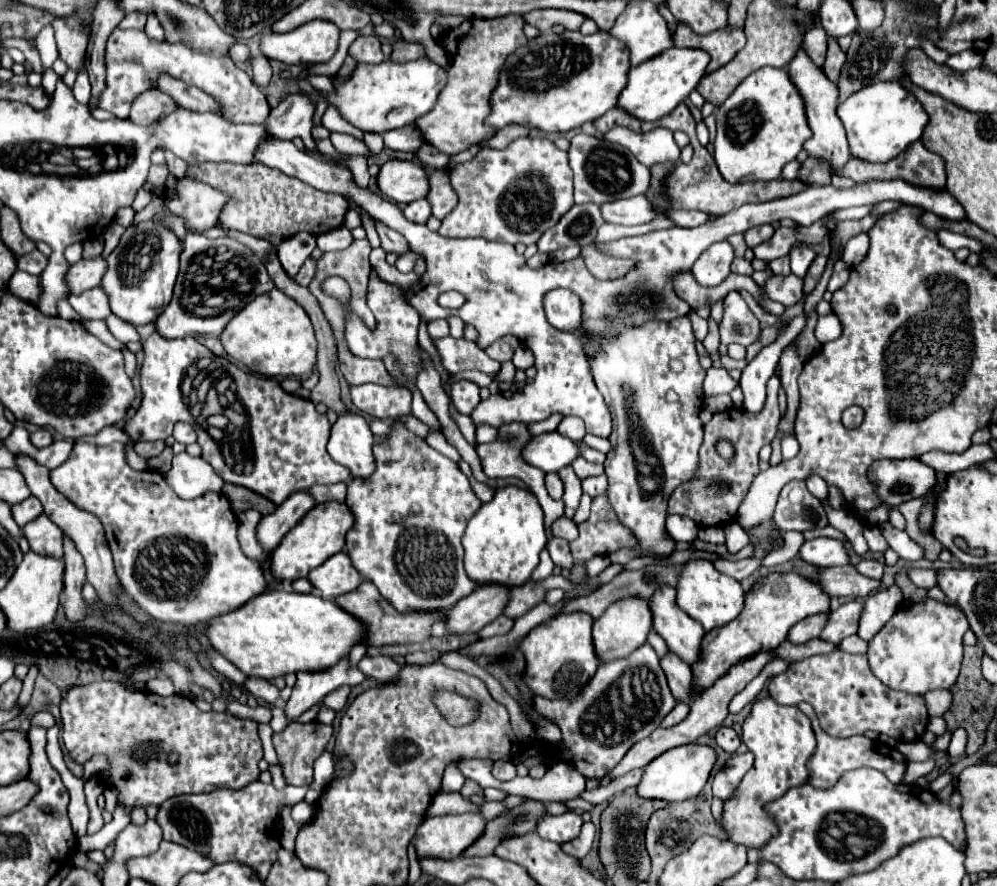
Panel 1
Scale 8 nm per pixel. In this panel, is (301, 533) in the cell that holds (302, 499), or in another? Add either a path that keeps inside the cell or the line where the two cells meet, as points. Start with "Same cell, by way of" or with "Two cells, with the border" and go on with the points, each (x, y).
Two cells, with the border (269, 556), (274, 551), (274, 548), (282, 541), (282, 538), (302, 519), (302, 516), (306, 514), (306, 512), (309, 512), (315, 506), (315, 504)

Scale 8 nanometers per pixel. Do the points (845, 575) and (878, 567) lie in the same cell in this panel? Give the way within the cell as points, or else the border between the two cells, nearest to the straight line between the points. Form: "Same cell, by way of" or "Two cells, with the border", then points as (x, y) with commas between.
Two cells, with the border (855, 566), (856, 570), (858, 570), (858, 572), (861, 575), (867, 576), (867, 578), (873, 578), (873, 580), (881, 580)

